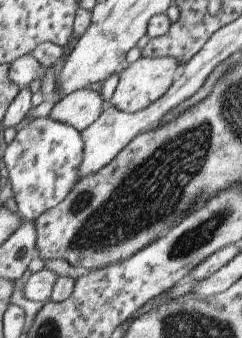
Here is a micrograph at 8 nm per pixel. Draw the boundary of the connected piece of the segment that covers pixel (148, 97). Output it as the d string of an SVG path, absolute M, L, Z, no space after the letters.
M171 56L138 58L125 67L125 69L120 69L118 82L112 93L109 105L113 105L113 107L122 112L131 113L142 110L156 99L159 99L169 89L180 68L180 63Z

